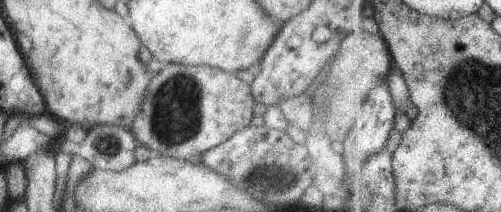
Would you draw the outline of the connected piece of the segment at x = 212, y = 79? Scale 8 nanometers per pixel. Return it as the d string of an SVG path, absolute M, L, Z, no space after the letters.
M166 63L163 67L149 79L145 87L145 97L141 99L141 109L137 109L137 117L127 128L133 133L137 143L158 155L190 161L250 125L256 102L253 101L250 85L235 74L205 65L184 66Z

